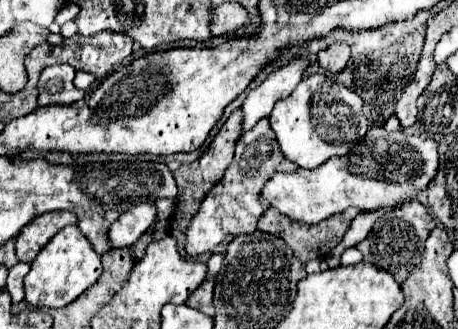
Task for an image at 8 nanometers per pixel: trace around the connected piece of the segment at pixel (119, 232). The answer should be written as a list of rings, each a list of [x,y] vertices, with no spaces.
[[[144,202],[126,210],[108,230],[108,240],[112,242],[112,248],[132,246],[150,228],[152,222],[156,222],[154,204]]]

